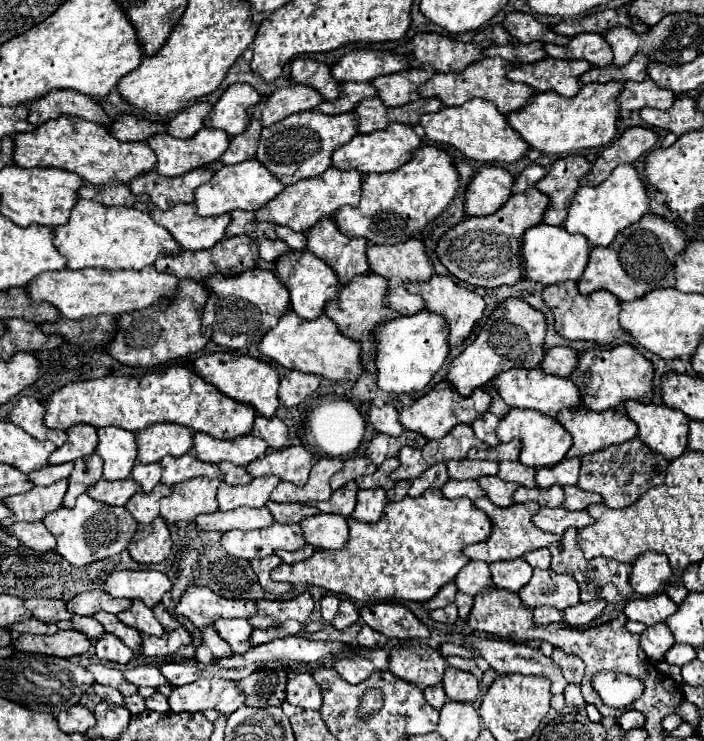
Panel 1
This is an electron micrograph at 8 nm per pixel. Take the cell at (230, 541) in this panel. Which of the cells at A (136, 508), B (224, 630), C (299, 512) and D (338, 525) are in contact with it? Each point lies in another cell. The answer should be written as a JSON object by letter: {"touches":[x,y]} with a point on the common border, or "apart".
{"A":"apart","B":"apart","C":{"touches":[287,524]},"D":{"touches":[303,534]}}

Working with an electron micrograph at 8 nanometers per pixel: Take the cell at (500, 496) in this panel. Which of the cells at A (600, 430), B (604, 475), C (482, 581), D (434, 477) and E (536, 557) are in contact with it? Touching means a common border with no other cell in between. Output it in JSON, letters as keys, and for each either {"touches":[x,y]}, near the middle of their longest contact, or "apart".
{"A":"apart","B":"apart","C":"apart","D":"apart","E":"apart"}

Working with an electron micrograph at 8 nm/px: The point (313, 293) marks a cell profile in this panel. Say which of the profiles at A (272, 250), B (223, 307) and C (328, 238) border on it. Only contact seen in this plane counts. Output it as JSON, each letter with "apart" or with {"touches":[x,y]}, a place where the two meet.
{"A":{"touches":[282,256]},"B":{"touches":[285,288]},"C":{"touches":[327,264]}}

